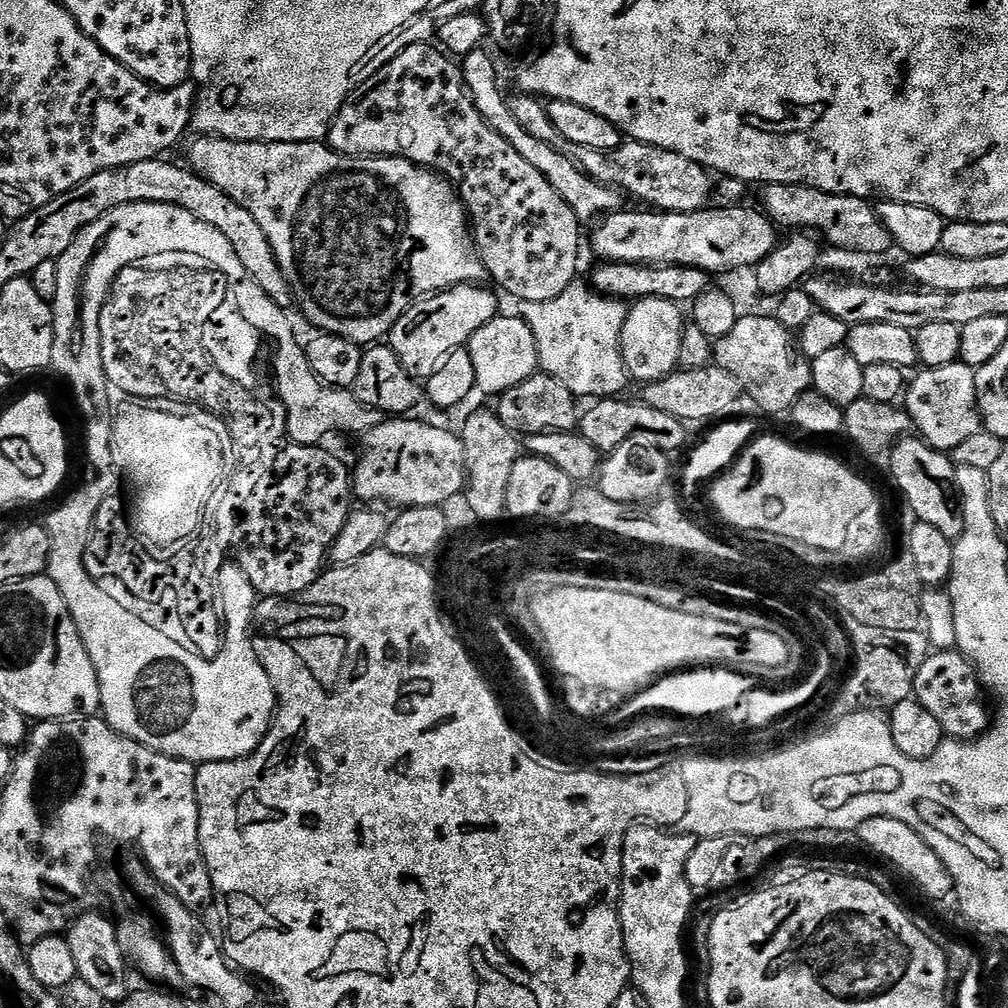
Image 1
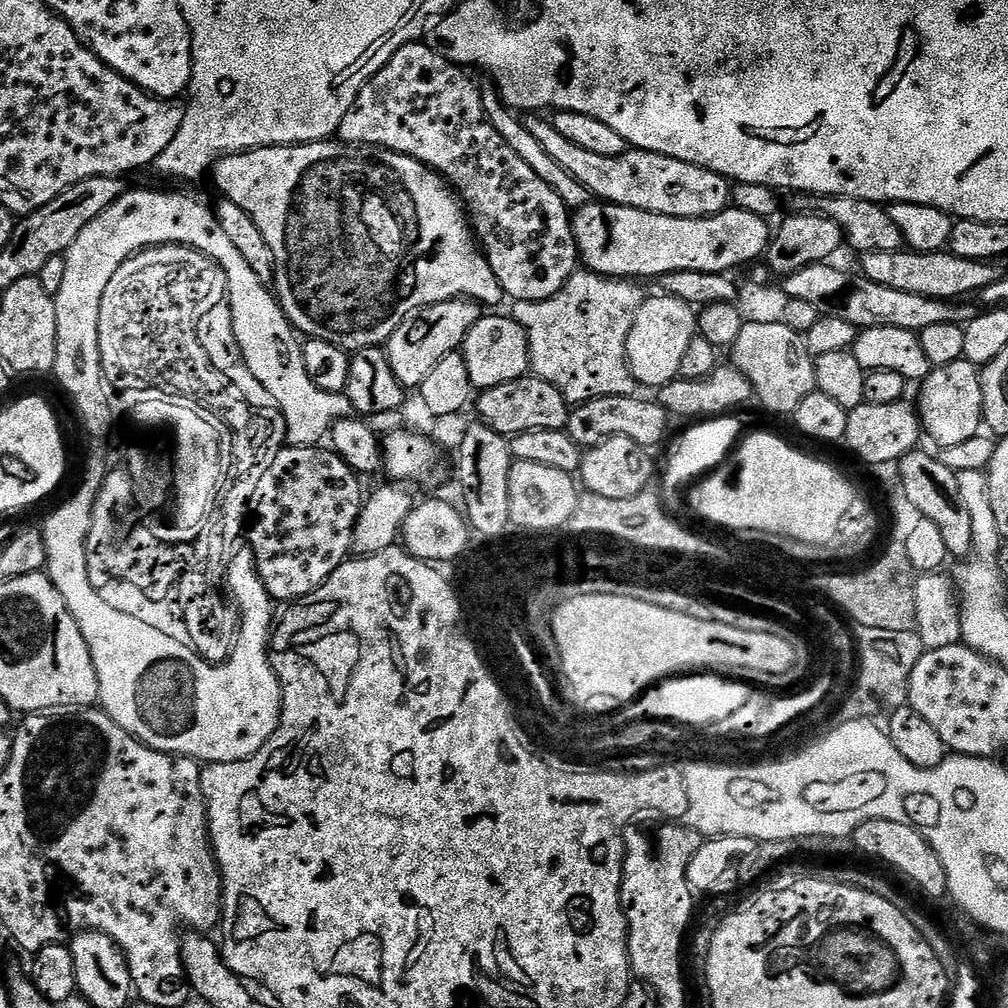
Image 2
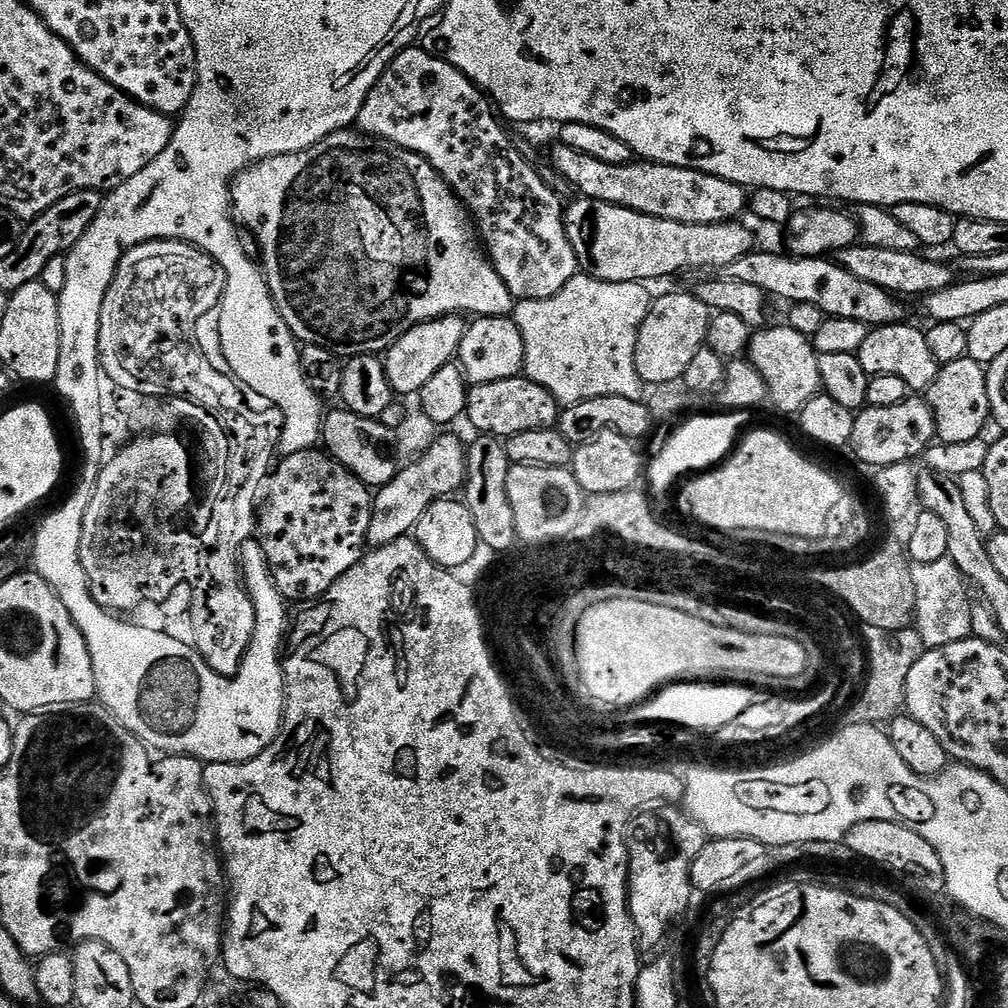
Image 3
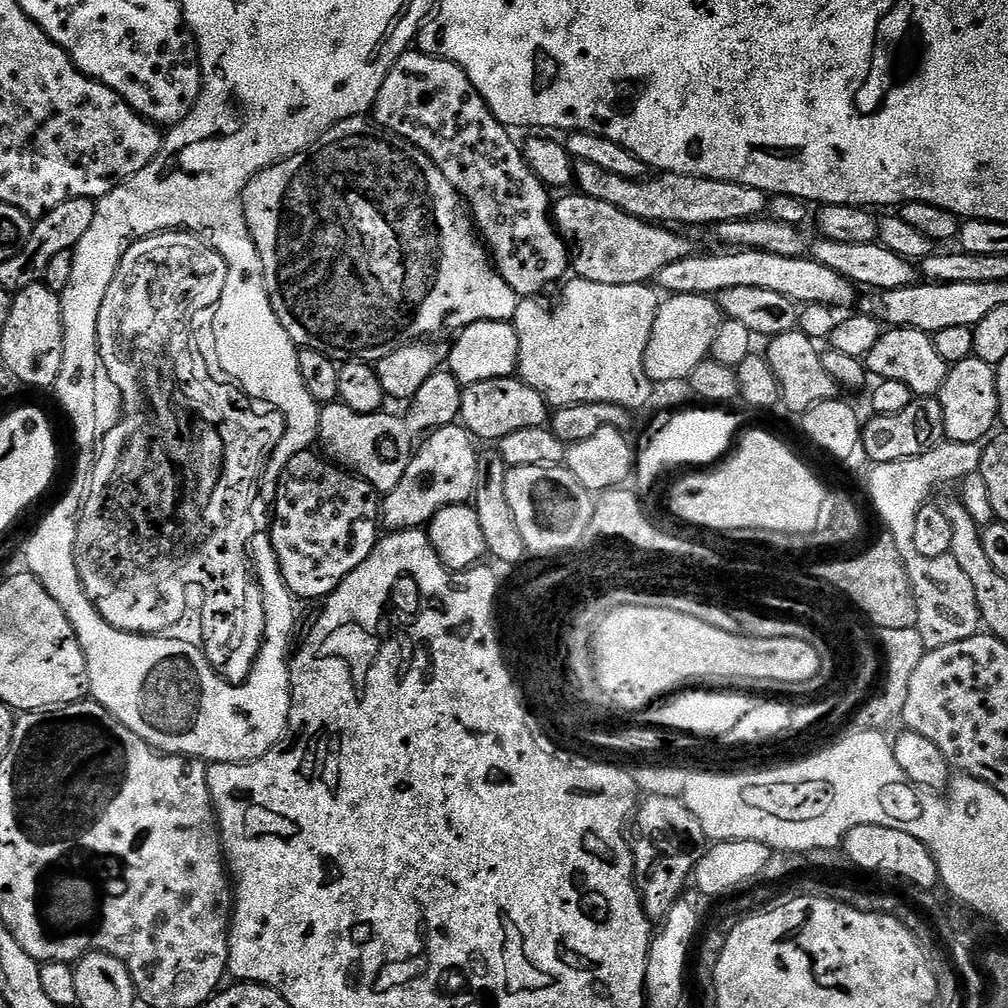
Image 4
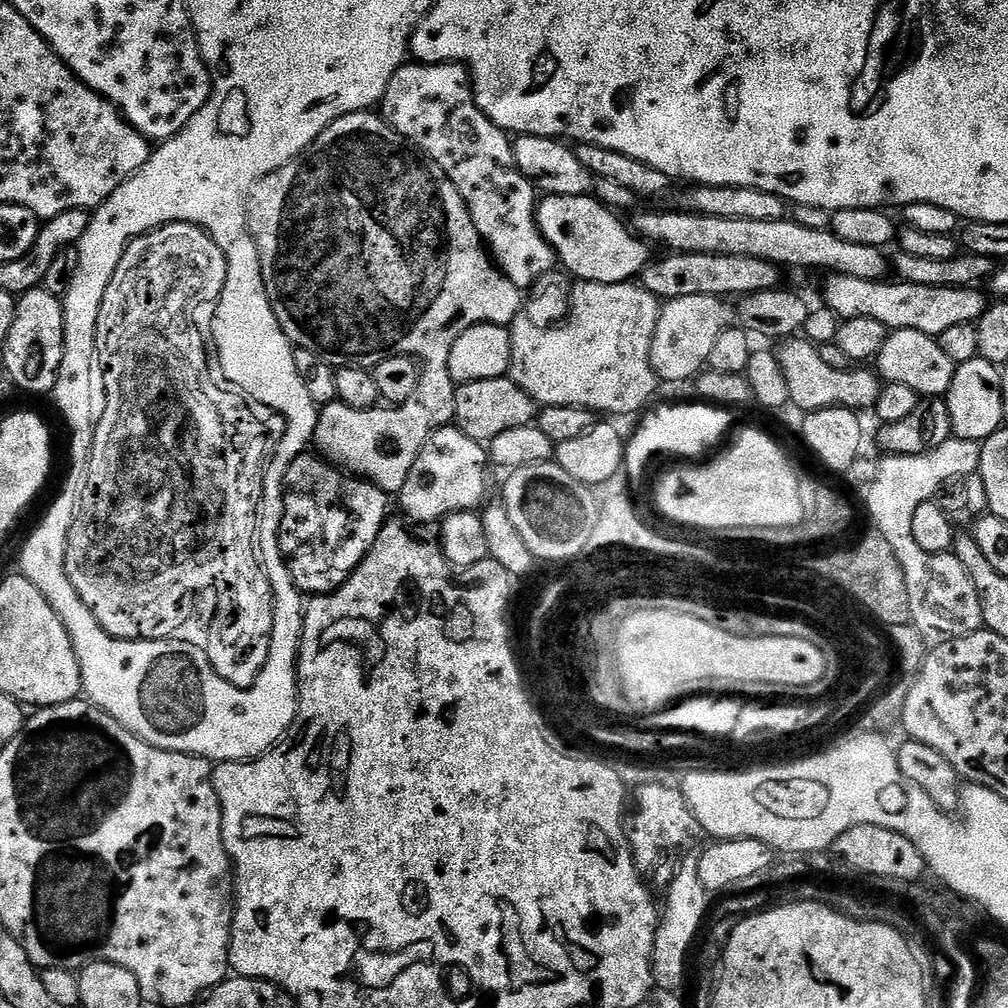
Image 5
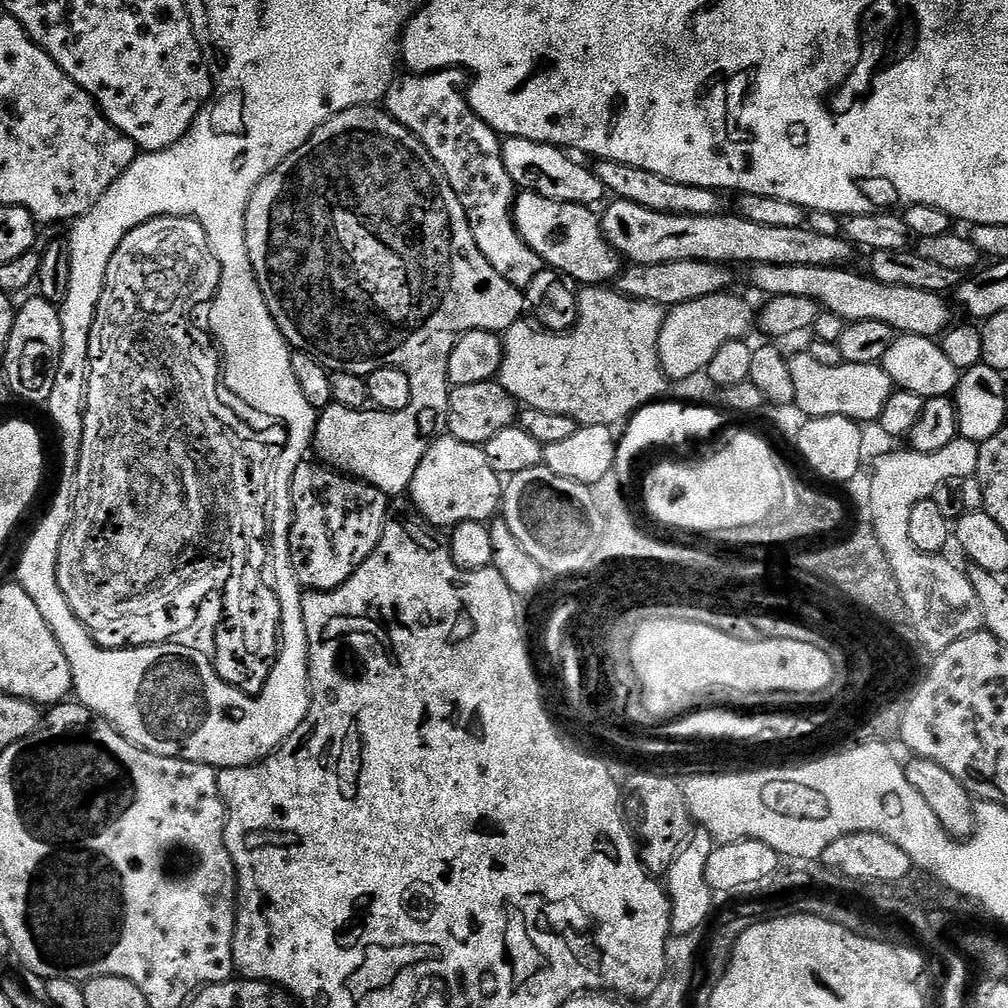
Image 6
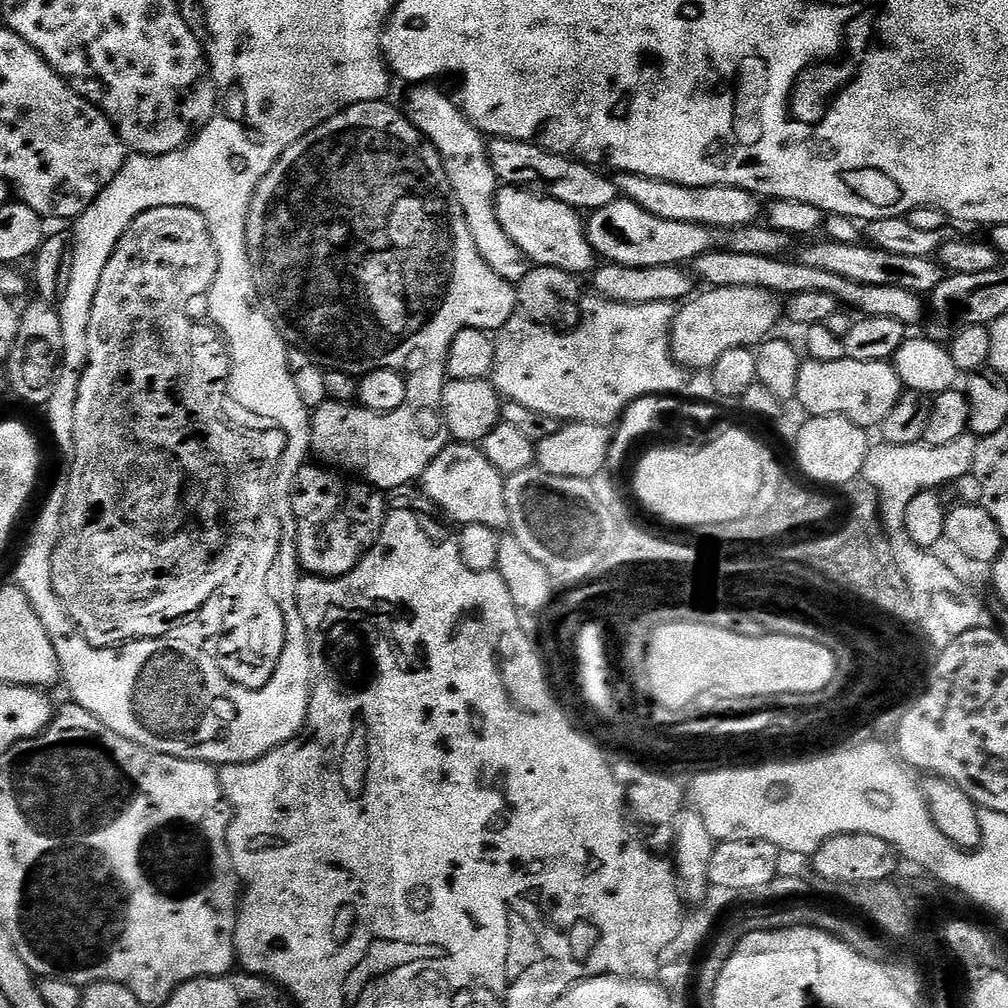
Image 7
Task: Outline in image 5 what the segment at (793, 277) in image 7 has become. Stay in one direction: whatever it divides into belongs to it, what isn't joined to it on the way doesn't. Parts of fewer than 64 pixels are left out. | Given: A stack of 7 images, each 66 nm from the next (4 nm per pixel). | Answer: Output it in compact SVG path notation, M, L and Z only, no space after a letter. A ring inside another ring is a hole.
M829 275L824 284L823 303L841 321L850 318L874 318L889 330L918 330L927 336L939 338L942 330L954 326L976 324L986 311L985 293L979 287L943 288L942 286L914 286L903 282L863 280L849 276Z

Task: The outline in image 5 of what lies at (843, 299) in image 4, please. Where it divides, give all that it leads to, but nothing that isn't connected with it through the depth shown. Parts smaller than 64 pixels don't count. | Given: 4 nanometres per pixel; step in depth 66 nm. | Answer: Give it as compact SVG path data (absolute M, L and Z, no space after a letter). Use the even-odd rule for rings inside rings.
M673 252L664 254L661 260L653 259L638 277L640 287L654 294L657 300L667 302L674 298L695 296L718 296L743 298L751 292L761 292L777 287L781 283L781 269L762 258L741 256L715 256L714 254L686 254Z

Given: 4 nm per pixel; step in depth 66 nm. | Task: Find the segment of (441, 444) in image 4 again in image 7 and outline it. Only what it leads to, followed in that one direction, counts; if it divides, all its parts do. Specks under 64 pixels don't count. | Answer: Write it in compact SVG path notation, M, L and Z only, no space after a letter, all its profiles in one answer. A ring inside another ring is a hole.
M452 442L442 450L442 454L438 454L438 458L434 458L434 462L430 462L430 466L426 466L424 475L420 477L418 484L419 487L424 487L425 494L453 520L451 521L453 525L477 524L495 530L504 530L508 528L505 479L503 474L494 470L494 466L490 466L490 462L486 462L483 451L477 445Z

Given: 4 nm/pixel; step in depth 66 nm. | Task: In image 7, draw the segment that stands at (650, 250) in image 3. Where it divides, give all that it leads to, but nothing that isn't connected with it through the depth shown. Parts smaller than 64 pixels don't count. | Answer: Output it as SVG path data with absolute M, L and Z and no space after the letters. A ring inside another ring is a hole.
M504 186L496 193L498 222L506 234L526 253L533 265L557 267L573 274L591 273L598 257L588 241L586 220L577 209L532 190Z

